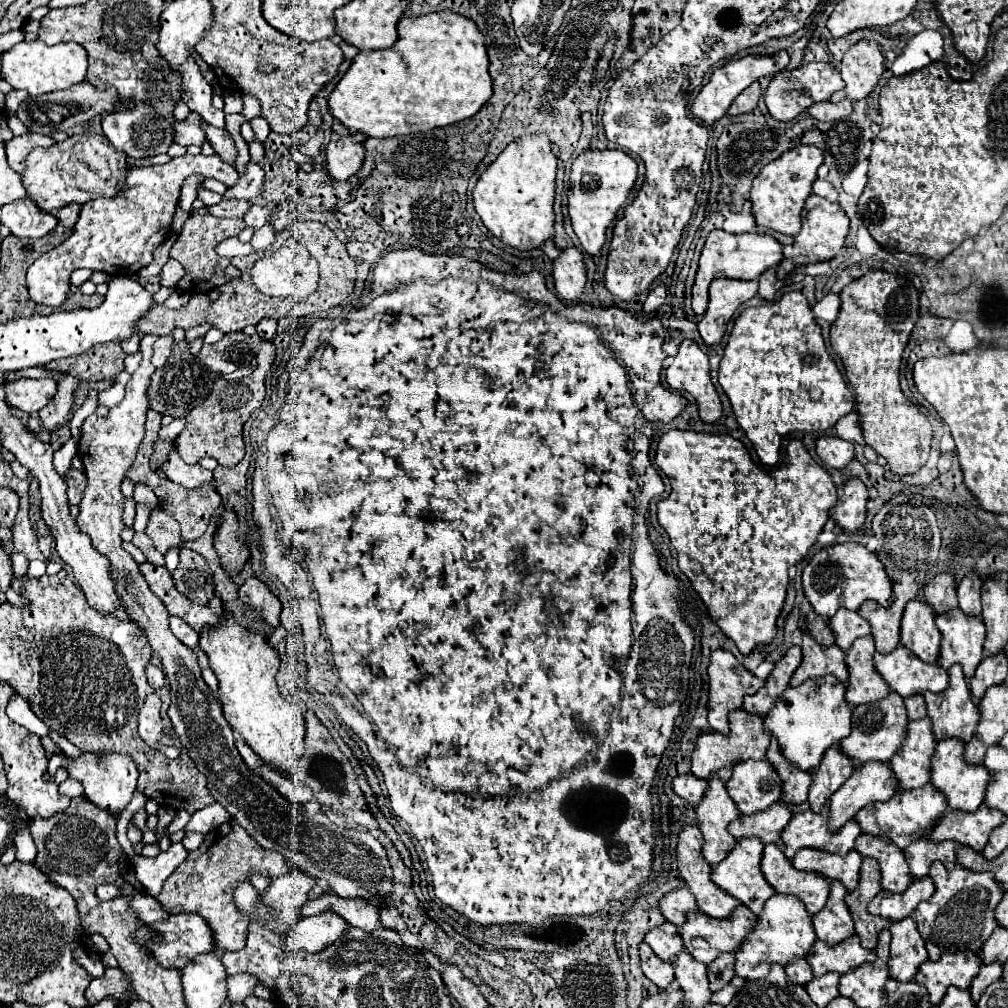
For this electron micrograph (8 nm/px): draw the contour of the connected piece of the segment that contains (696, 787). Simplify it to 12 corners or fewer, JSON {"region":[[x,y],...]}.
{"region":[[692,773],[672,781],[676,795],[698,805],[708,789]]}

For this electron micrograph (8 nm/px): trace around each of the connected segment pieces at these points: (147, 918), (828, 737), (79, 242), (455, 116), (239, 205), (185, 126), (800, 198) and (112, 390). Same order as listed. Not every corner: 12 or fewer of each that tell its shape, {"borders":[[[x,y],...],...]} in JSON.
{"borders":[[[137,893],[132,907],[146,923],[160,923],[170,913],[160,901],[148,894]],[[834,675],[788,687],[764,717],[782,753],[814,771],[850,735]],[[218,155],[130,169],[82,205],[70,239],[30,265],[32,301],[56,309],[82,267],[132,277],[172,231],[190,175],[238,183]],[[452,9],[402,17],[332,91],[350,131],[454,125],[492,95],[486,35]],[[236,199],[214,205],[210,211],[214,217],[238,217],[248,213],[248,201]],[[192,111],[176,123],[178,145],[202,145],[206,141],[202,115]],[[798,145],[756,175],[748,195],[756,223],[796,235],[824,161]],[[114,383],[98,395],[98,405],[112,409],[124,397],[124,385]]]}

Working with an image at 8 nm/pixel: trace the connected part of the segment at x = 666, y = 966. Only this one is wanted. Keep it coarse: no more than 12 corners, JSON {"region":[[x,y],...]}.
{"region":[[640,945],[642,971],[660,989],[674,981],[674,967],[650,945]]}

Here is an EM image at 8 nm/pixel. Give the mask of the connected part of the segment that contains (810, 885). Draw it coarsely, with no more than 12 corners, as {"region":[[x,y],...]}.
{"region":[[776,843],[762,873],[778,893],[800,897],[810,915],[828,901],[830,881],[796,869]]}

